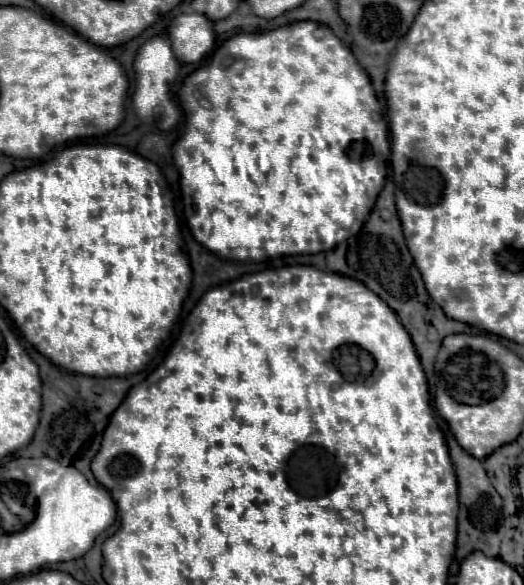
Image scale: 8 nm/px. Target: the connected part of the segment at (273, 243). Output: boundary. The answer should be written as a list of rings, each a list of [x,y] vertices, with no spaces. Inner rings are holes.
[[[299,21],[299,23],[293,23],[293,25],[283,27],[283,29],[285,29],[285,31],[275,29],[275,31],[267,31],[267,33],[239,33],[239,35],[233,35],[231,39],[227,39],[227,41],[215,51],[211,63],[207,63],[205,67],[197,69],[195,73],[191,73],[191,75],[185,79],[185,83],[183,83],[183,87],[181,87],[181,107],[183,107],[185,117],[187,117],[186,131],[184,135],[177,140],[177,143],[173,145],[173,161],[175,161],[175,167],[179,169],[179,175],[181,175],[181,193],[183,193],[185,219],[187,219],[187,223],[189,223],[189,229],[191,229],[193,237],[195,237],[205,249],[209,249],[211,253],[215,253],[215,255],[219,255],[219,257],[223,257],[223,259],[231,259],[231,261],[259,261],[259,263],[264,262],[266,264],[267,261],[270,262],[270,260],[274,260],[275,258],[285,257],[277,255],[302,255],[301,253],[315,255],[315,253],[321,253],[321,251],[334,249],[343,242],[346,242],[346,249],[348,251],[351,248],[351,261],[355,261],[355,251],[353,251],[353,249],[358,248],[356,245],[356,236],[359,233],[359,229],[361,229],[361,225],[365,223],[365,219],[369,217],[369,213],[371,213],[371,209],[373,209],[373,205],[375,205],[375,199],[377,199],[377,195],[379,195],[382,190],[387,176],[387,157],[390,152],[388,126],[387,123],[383,121],[383,117],[377,115],[377,113],[381,113],[381,105],[379,105],[379,101],[377,101],[377,95],[375,95],[375,91],[373,91],[373,87],[371,87],[371,81],[369,81],[367,73],[365,73],[363,67],[357,63],[357,59],[353,57],[353,53],[349,51],[349,47],[345,47],[345,45],[343,45],[333,33],[329,33],[329,31],[327,31],[327,35],[323,35],[323,37],[317,39],[317,33],[315,33],[315,31],[317,31],[317,29],[325,29],[325,27],[321,27],[321,25],[315,23],[315,21]],[[353,141],[365,141],[371,145],[374,154],[369,160],[363,158],[362,160],[359,159],[356,161],[347,157],[347,147],[349,147]]]

